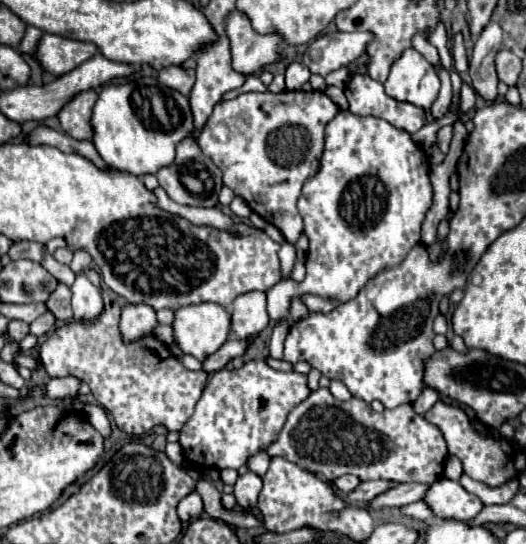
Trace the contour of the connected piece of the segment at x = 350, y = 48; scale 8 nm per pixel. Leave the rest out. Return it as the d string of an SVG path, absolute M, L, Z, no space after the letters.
M361 31L325 33L307 45L303 55L303 65L311 73L325 77L343 65L351 65L361 53L365 53L369 41L371 33L361 33Z

